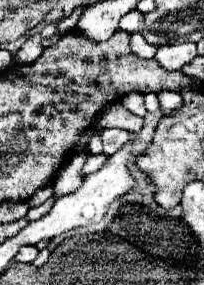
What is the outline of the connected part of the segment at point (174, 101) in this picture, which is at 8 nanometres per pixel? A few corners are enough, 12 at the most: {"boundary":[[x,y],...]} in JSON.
{"boundary":[[179,92],[157,94],[161,108],[165,112],[179,110],[183,106],[183,98]]}

